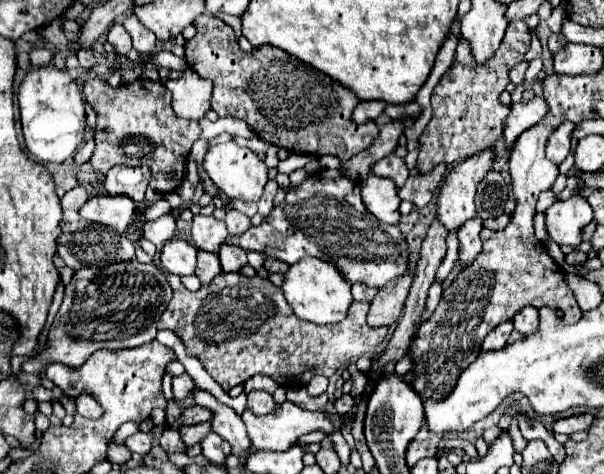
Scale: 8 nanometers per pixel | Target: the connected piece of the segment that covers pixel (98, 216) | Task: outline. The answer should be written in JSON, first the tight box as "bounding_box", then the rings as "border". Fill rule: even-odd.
{"bounding_box":[79,196,135,234],"border":[[[93,196],[83,204],[79,214],[89,222],[99,222],[123,234],[131,222],[133,210],[135,202],[131,202],[127,196]]]}

